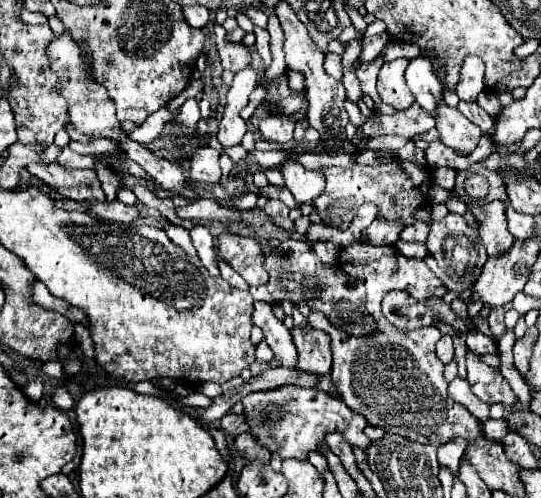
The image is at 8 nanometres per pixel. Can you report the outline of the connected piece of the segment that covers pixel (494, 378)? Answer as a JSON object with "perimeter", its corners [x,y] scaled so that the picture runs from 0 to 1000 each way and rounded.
{"perimeter":[[[865,703],[861,711],[861,727],[865,727],[865,767],[872,787],[895,803],[898,811],[913,811],[913,807],[928,807],[932,815],[946,815],[957,799],[946,787],[943,771],[935,767],[935,759],[924,751],[921,739],[898,731],[887,711],[876,711]]]}

